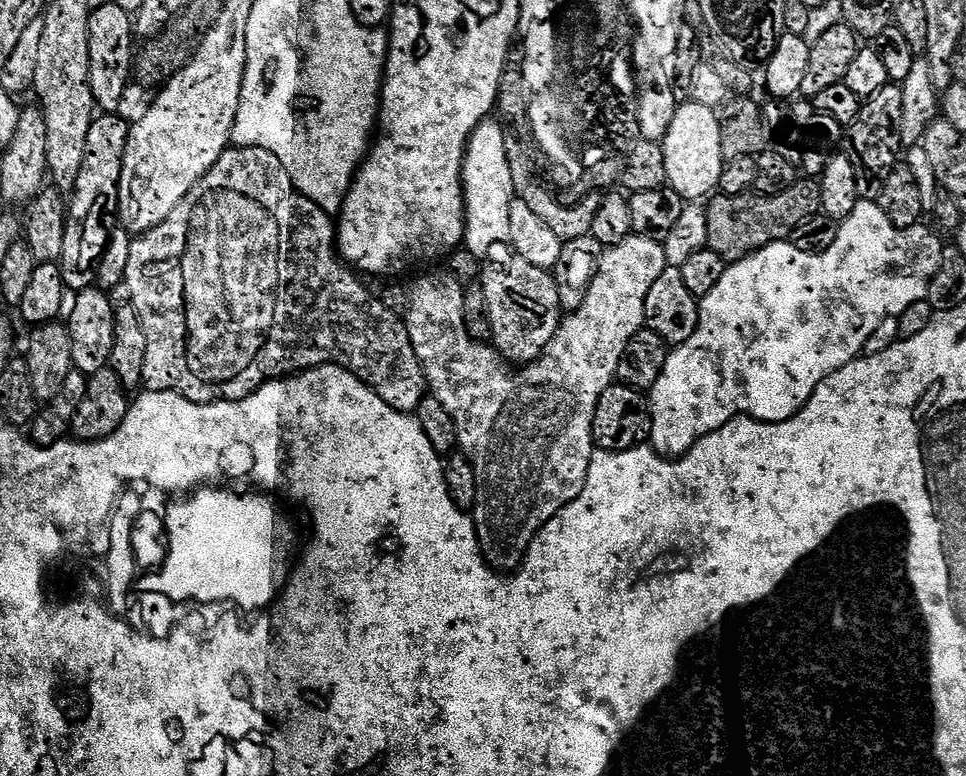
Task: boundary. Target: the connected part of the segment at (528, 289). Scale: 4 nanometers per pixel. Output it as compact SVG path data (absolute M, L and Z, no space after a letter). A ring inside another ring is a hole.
M519 239L518 253L507 252L505 245L497 245L489 249L488 258L481 263L482 290L484 298L492 313L489 314L492 330L493 349L497 355L509 365L521 368L538 359L547 347L547 337L522 336L526 330L520 322L522 316L516 312L514 298L526 300L538 306L557 305L560 296L556 290L557 277L544 268L551 268L557 263L559 253L554 250L544 250L544 253L535 252L526 241Z

